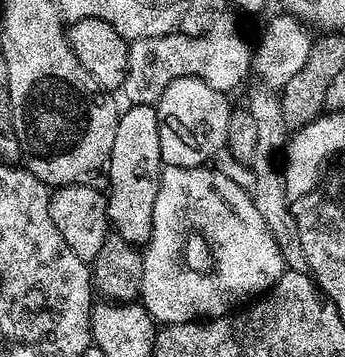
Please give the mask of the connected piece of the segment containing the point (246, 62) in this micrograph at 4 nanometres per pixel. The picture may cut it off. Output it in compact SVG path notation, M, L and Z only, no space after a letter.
M222 18L215 23L214 27L204 36L184 36L171 34L168 36L157 36L156 38L140 38L129 41L128 50L128 74L124 78L120 89L121 95L126 95L125 103L132 104L153 104L157 105L158 100L164 94L164 90L176 78L195 76L208 86L212 86L217 92L227 94L233 93L233 88L238 88L246 80L252 70L252 44L246 41L240 33L234 29L234 24L227 18Z

